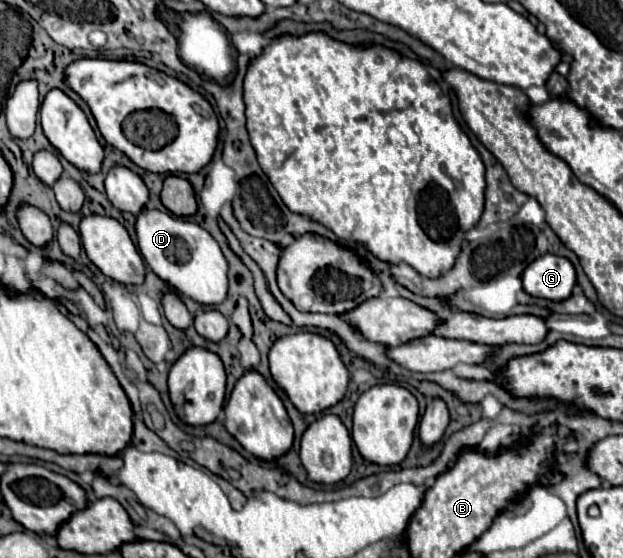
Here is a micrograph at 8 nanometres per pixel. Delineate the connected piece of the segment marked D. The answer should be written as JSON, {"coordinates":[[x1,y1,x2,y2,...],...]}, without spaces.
{"coordinates":[[143,209,135,223,137,245,153,269,177,293,197,301,199,305,221,305,227,297,227,261,217,241,201,225,183,221,179,217,161,213,157,209]]}

